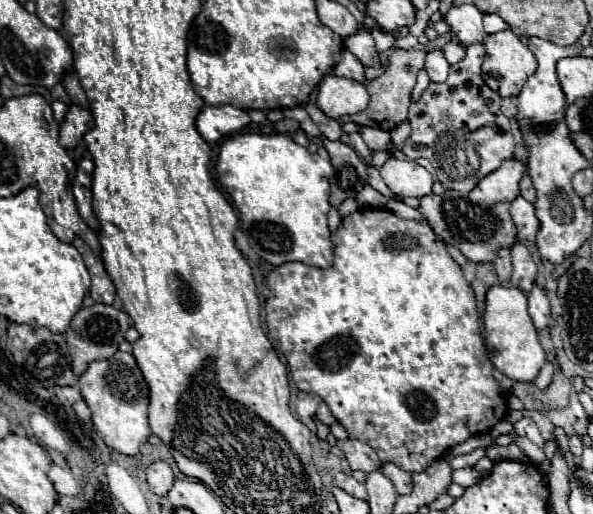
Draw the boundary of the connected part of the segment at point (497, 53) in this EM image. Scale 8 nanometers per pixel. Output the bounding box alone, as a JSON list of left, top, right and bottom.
[483,29,537,97]

